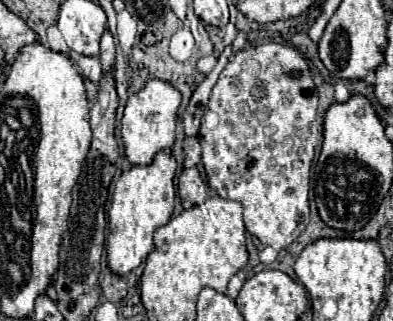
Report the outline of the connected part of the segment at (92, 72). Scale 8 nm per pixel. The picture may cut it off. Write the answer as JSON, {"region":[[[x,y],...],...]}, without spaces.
{"region":[[[80,57],[78,59],[78,69],[84,77],[88,77],[92,83],[98,83],[102,79],[102,69],[98,57]]]}

